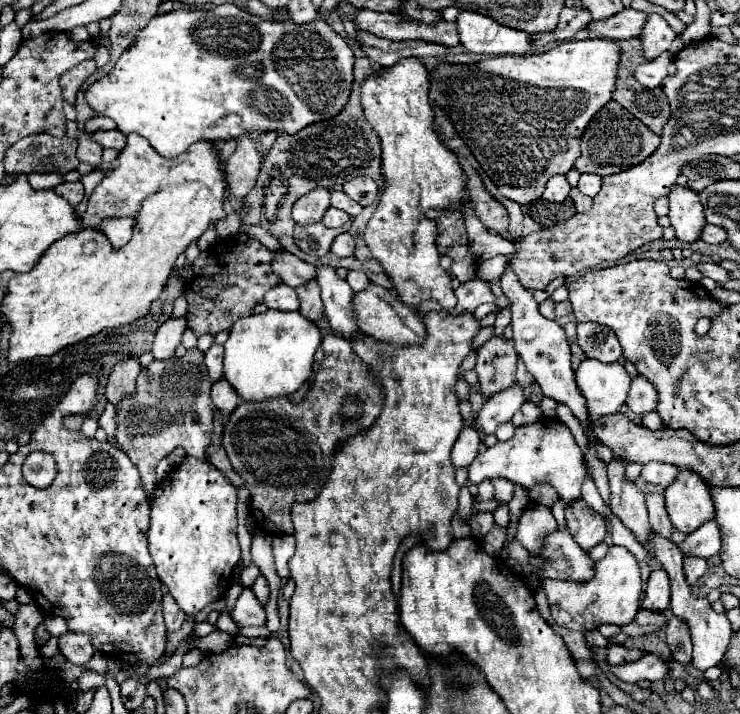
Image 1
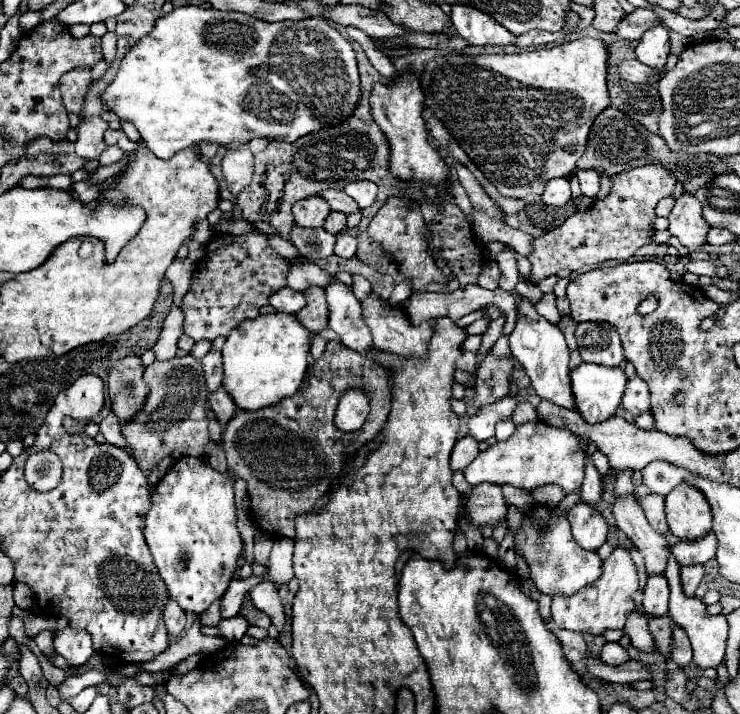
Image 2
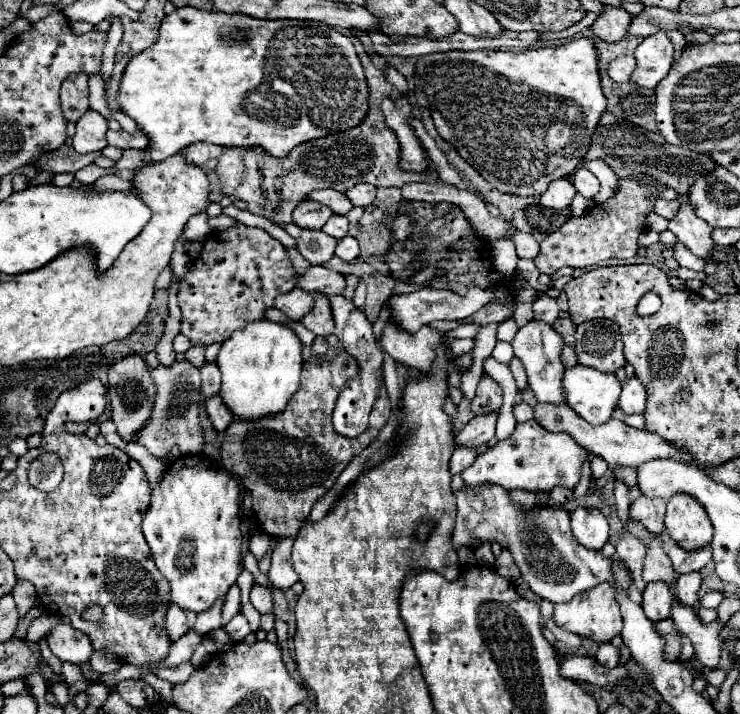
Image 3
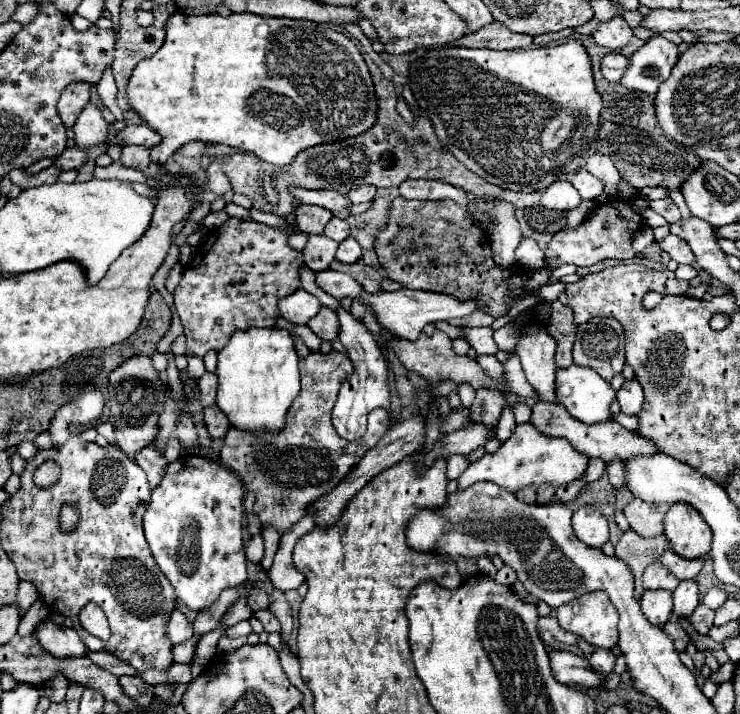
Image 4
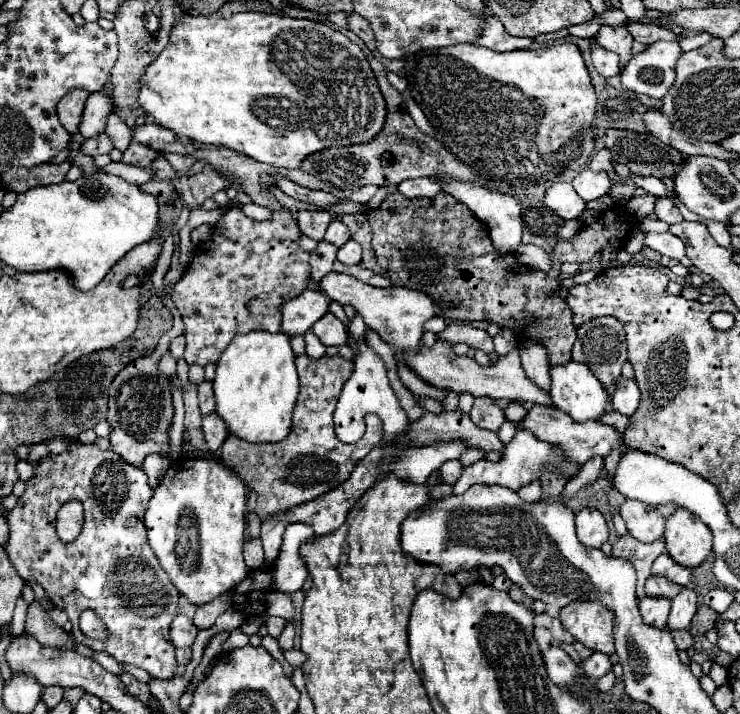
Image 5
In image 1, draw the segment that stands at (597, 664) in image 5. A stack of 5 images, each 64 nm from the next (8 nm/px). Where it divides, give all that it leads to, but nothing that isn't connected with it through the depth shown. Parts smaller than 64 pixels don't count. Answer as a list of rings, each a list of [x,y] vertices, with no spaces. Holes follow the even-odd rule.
[[[608,644],[608,664],[612,666],[620,666],[620,664],[626,664],[626,662],[634,662],[642,656],[640,650],[626,650],[624,646],[620,644]]]

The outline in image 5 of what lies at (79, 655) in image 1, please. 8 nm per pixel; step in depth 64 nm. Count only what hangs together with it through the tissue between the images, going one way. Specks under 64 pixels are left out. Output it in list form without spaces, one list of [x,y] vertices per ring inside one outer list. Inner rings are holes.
[[[32,602],[28,606],[26,614],[26,624],[24,624],[24,634],[40,640],[40,644],[48,644],[52,648],[66,648],[74,650],[76,642],[68,632],[64,632],[60,626],[56,626],[46,610],[40,606],[40,602]]]

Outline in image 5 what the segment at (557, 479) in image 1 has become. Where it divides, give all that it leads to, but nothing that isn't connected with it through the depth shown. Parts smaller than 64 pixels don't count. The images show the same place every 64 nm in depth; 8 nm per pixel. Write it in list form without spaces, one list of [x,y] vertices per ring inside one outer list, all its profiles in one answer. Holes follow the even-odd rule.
[[[516,430],[514,438],[504,448],[504,458],[498,460],[498,462],[490,462],[490,460],[482,458],[478,462],[470,464],[470,466],[464,466],[462,476],[452,486],[452,494],[456,494],[456,496],[464,494],[472,484],[496,484],[496,486],[504,486],[504,488],[510,488],[510,490],[518,490],[518,488],[538,480],[540,478],[540,468],[544,464],[548,464],[550,468],[558,468],[560,472],[568,472],[568,474],[574,474],[578,470],[576,464],[572,464],[564,456],[560,456],[556,446],[552,446],[548,442],[542,442],[542,440],[536,440],[536,436],[532,436],[532,432]]]

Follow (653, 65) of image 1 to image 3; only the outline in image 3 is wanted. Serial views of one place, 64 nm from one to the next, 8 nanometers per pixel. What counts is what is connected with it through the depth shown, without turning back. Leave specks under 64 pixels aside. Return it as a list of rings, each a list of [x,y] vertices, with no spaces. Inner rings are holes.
[[[618,56],[616,60],[612,60],[608,64],[608,76],[614,80],[614,82],[628,82],[632,70],[636,66],[636,60],[634,56]]]

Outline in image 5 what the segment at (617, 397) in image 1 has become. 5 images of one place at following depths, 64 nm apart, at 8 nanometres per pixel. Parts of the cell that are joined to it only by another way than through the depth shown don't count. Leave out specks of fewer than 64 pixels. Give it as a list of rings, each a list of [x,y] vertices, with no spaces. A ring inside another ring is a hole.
[[[570,360],[568,364],[552,366],[550,378],[550,398],[554,406],[570,414],[576,422],[596,420],[604,414],[610,396],[584,364]]]

